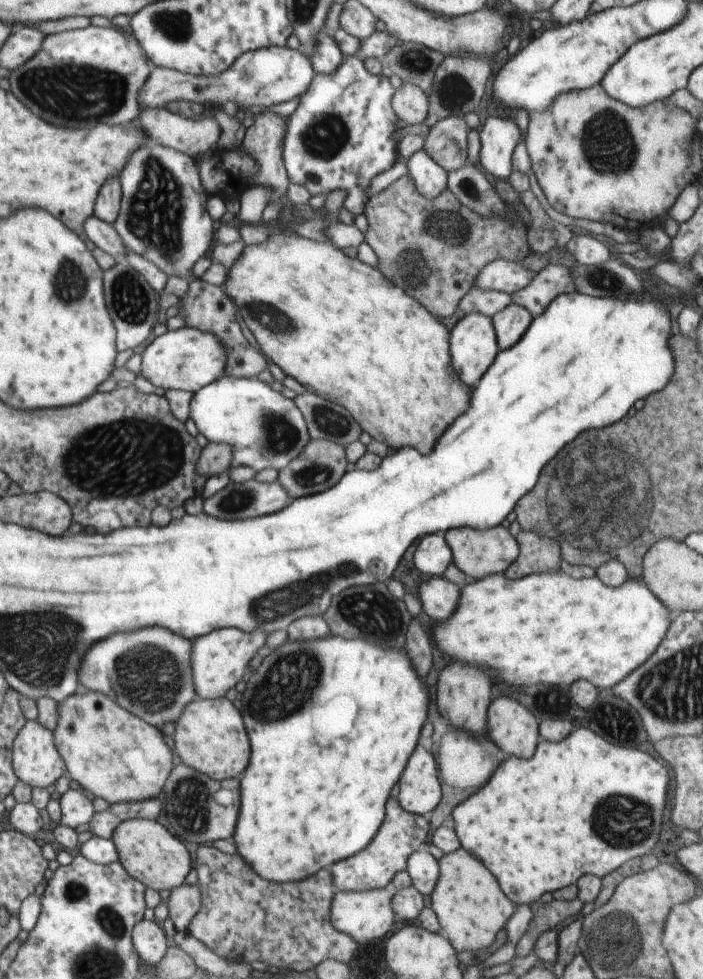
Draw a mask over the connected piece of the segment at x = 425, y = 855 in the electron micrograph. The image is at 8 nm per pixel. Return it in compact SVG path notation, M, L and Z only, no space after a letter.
M426 848L408 857L406 871L420 894L432 894L439 879L439 861Z

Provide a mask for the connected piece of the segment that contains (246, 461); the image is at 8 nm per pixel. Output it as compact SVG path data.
M224 376L211 382L194 393L189 416L210 442L231 446L234 466L250 466L256 472L272 467L284 470L312 439L296 403L256 378Z

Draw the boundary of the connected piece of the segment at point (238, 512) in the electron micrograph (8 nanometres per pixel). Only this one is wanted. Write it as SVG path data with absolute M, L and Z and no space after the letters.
M250 479L245 483L228 483L212 498L204 500L204 513L228 520L246 520L278 512L286 508L292 498L283 484Z

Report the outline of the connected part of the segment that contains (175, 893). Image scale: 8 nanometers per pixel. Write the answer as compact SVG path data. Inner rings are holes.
M179 886L172 889L168 899L169 920L175 926L175 931L187 931L194 915L201 909L201 892L199 887Z

